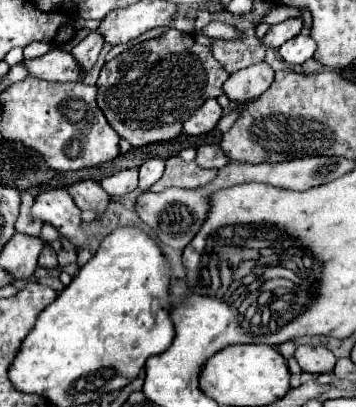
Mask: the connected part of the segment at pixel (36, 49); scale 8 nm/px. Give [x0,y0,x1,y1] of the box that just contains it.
[23,42,50,59]

